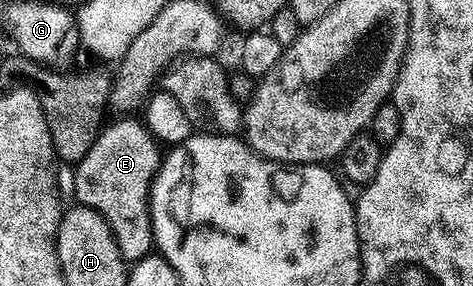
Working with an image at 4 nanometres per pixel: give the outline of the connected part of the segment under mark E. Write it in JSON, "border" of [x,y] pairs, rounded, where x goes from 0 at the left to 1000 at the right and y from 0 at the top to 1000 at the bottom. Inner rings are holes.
{"border":[[[247,406],[241,427],[216,437],[201,503],[192,503],[192,531],[175,545],[175,559],[161,570],[163,612],[154,622],[154,664],[163,675],[161,703],[169,717],[207,734],[235,783],[235,811],[252,853],[252,881],[264,899],[266,920],[279,923],[313,888],[326,885],[321,741],[315,734],[315,675],[323,657],[323,622],[340,584],[342,528],[336,500],[315,462],[315,444],[290,406]]]}

